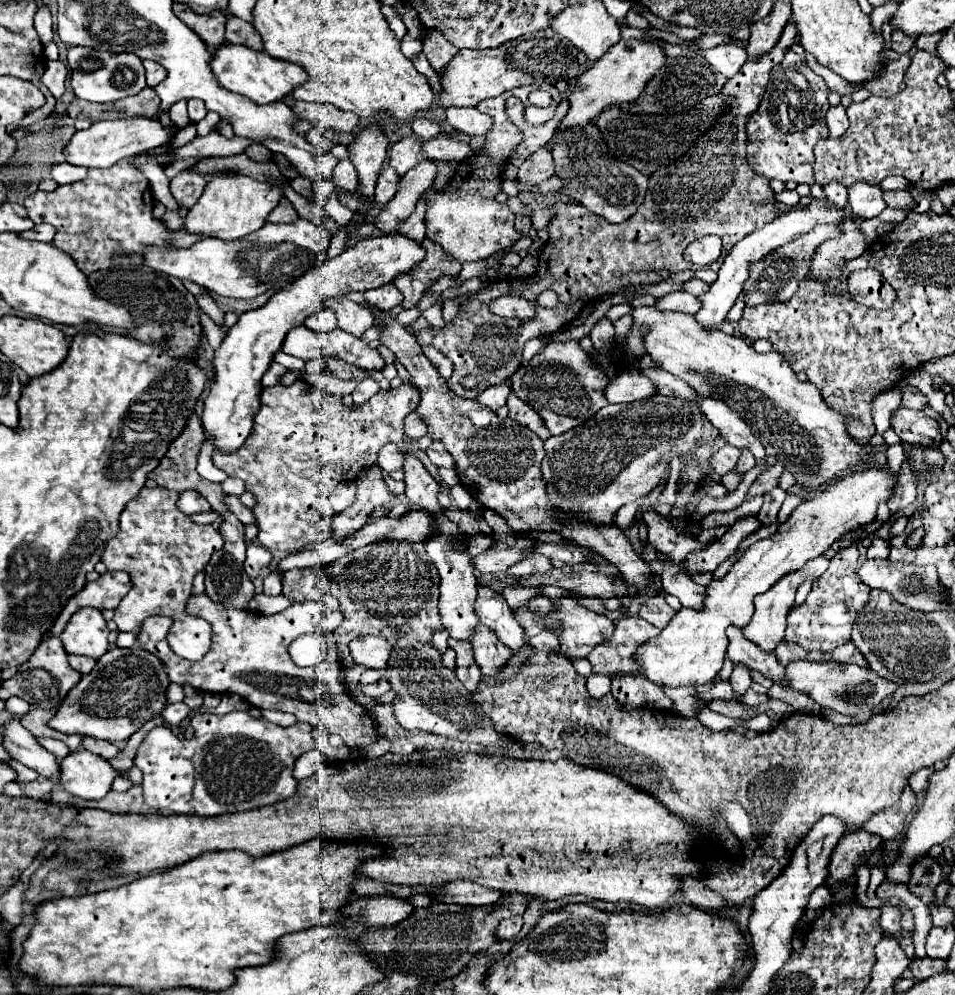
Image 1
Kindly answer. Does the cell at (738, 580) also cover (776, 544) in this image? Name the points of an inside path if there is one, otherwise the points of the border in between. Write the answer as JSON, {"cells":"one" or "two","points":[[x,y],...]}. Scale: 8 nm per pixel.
{"cells":"one","points":[[741,582],[758,572]]}

